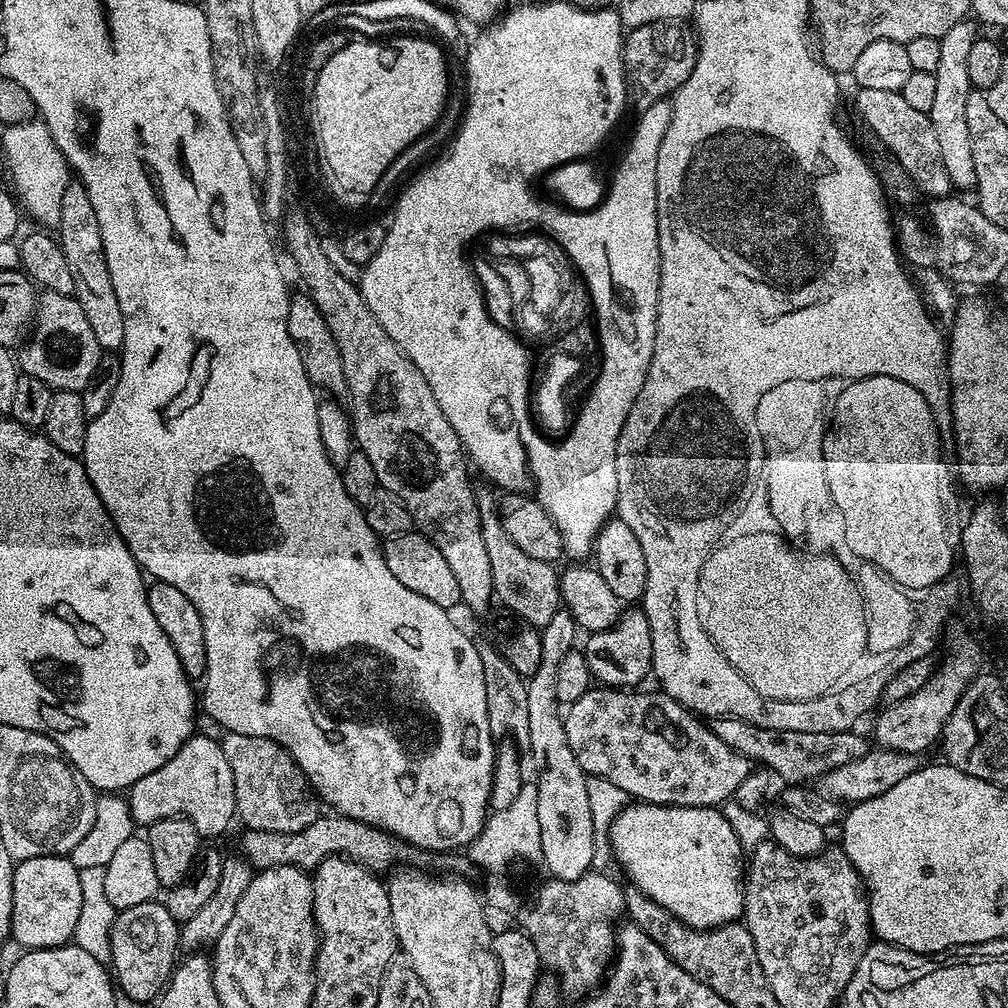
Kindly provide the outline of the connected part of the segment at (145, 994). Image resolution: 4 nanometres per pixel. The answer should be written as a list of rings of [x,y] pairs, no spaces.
[[[163,902],[117,911],[110,934],[110,972],[115,987],[129,1000],[155,1001],[172,979],[172,970],[178,963],[179,942],[178,921],[170,918],[170,910]]]

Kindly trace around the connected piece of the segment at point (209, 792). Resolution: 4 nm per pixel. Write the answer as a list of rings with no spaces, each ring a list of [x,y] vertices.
[[[193,734],[180,747],[178,754],[166,762],[166,766],[158,766],[158,770],[146,774],[146,778],[138,778],[138,782],[127,789],[126,801],[136,826],[182,816],[193,824],[202,838],[222,835],[232,820],[237,819],[234,774],[230,771],[230,762],[226,762],[226,754],[222,754],[219,739],[211,740],[200,734]]]

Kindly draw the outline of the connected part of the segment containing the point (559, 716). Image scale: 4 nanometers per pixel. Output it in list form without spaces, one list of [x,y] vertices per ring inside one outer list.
[[[565,608],[556,611],[547,626],[541,629],[542,660],[539,663],[538,670],[527,681],[527,725],[530,734],[528,735],[526,746],[532,754],[532,760],[537,772],[536,776],[534,776],[534,782],[538,786],[538,820],[560,820],[560,822],[566,822],[566,820],[596,820],[590,800],[590,792],[586,784],[588,776],[578,766],[577,759],[574,758],[573,751],[570,750],[570,744],[566,739],[563,713],[555,693],[555,675],[558,674],[558,665],[566,654],[573,651],[576,635],[578,635],[578,629],[573,615]]]

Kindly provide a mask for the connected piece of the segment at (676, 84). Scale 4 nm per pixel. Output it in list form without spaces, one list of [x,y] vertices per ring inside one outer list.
[[[654,24],[627,29],[624,37],[624,70],[634,93],[637,109],[649,108],[659,100],[671,97],[690,78],[696,61],[698,41],[684,26],[657,27]]]

